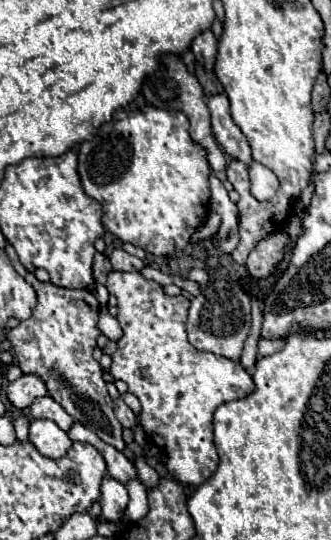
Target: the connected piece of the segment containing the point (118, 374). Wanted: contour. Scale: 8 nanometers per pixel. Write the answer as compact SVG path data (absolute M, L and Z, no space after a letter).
M109 272L107 290L119 302L119 324L123 328L123 338L117 342L117 350L113 354L111 374L115 380L125 380L129 392L135 394L141 402L139 422L145 428L145 434L153 440L153 444L167 454L167 472L173 480L181 484L201 486L207 478L211 478L219 466L217 448L213 442L213 412L233 400L241 400L255 390L255 382L249 372L239 364L231 362L223 356L215 356L211 352L197 350L189 344L185 334L187 324L187 308L189 300L181 296L165 294L163 286L155 280L147 280L141 272Z

